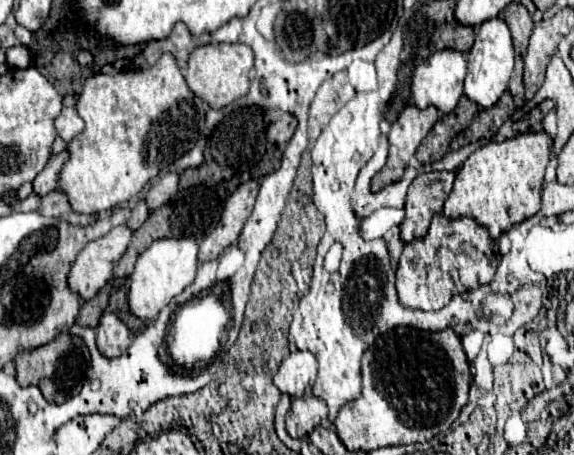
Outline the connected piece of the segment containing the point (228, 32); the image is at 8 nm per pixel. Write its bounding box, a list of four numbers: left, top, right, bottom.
[212,16,247,43]

